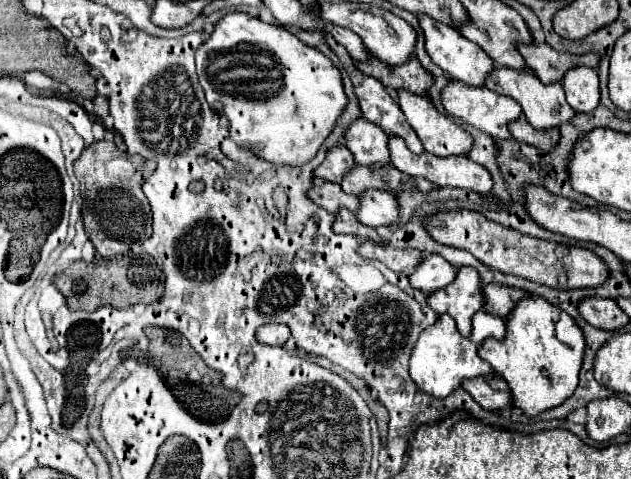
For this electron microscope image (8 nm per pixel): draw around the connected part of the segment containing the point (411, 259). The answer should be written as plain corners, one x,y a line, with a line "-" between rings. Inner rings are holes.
365,241
357,247
359,255
363,255
365,259
377,259
381,263
385,263
389,269
411,275
415,271
415,265
419,261
423,261
423,253
415,251
415,249
399,249
399,247
391,247
391,245
381,245
381,243
371,243

